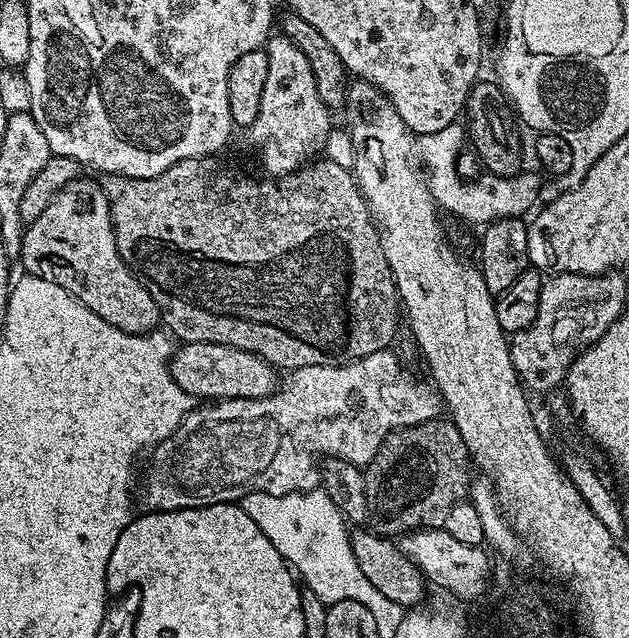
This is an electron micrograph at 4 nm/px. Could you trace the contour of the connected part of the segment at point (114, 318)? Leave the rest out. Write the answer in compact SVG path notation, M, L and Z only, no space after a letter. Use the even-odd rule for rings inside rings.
M72 178L68 184L61 189L55 197L49 202L49 206L45 206L45 210L41 213L41 218L37 218L31 224L26 225L23 229L23 245L20 248L18 259L23 260L22 271L28 276L40 276L46 280L51 280L57 286L64 288L71 296L78 298L81 303L89 310L93 310L93 314L97 314L101 318L105 318L105 322L109 322L113 326L117 326L117 330L125 330L132 332L138 336L142 336L144 332L153 332L160 327L161 309L157 306L157 302L153 298L153 294L149 294L147 285L143 283L140 277L132 272L130 266L121 258L121 254L117 250L117 242L115 241L115 225L111 223L111 203L107 201L107 193L102 187L99 188L91 180L79 180L80 178Z

